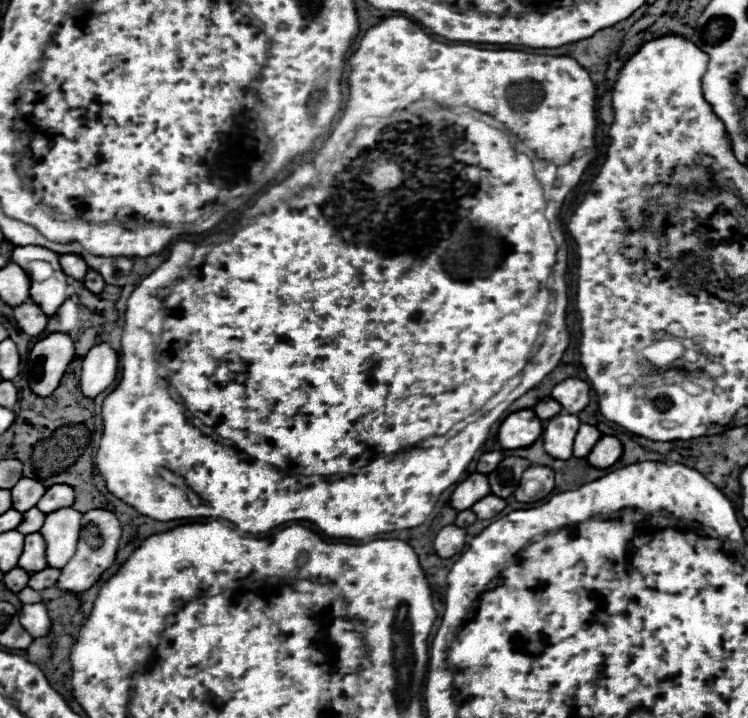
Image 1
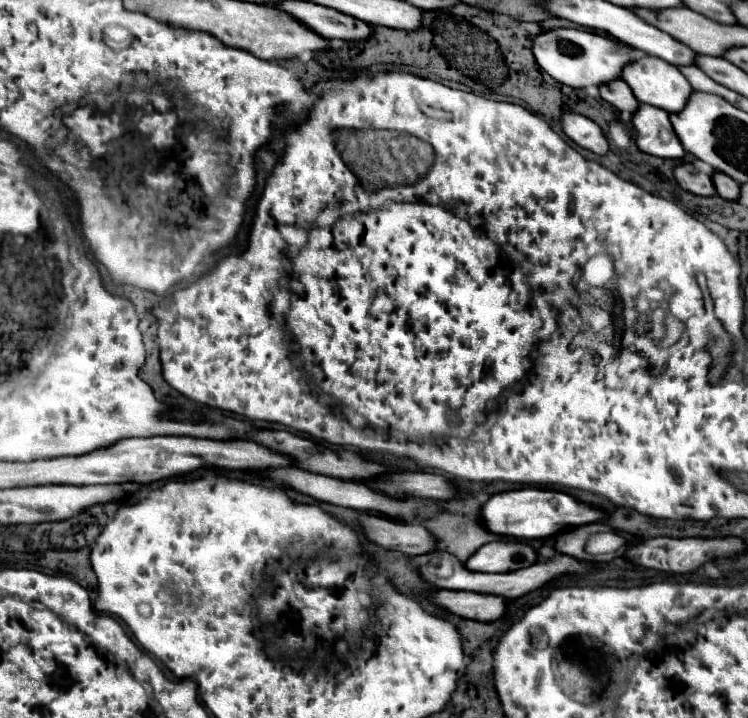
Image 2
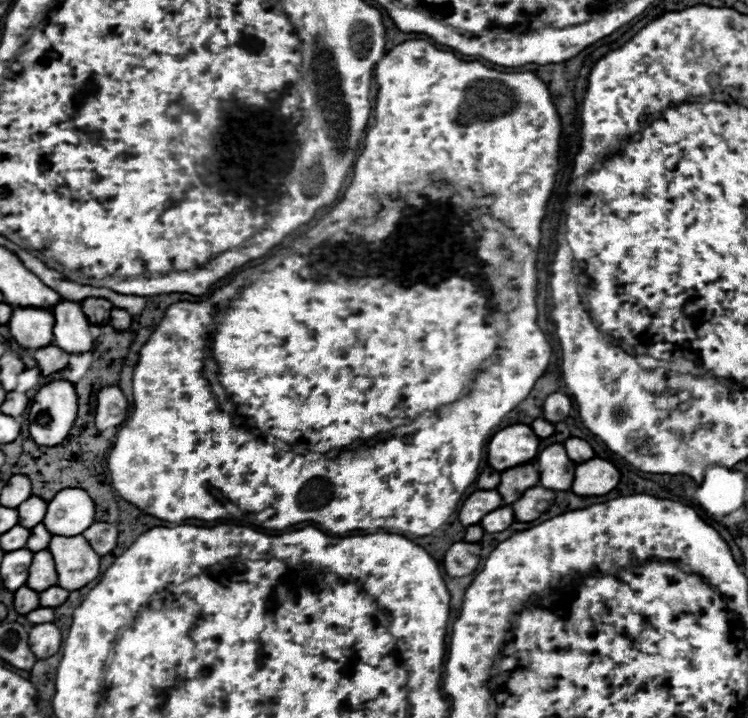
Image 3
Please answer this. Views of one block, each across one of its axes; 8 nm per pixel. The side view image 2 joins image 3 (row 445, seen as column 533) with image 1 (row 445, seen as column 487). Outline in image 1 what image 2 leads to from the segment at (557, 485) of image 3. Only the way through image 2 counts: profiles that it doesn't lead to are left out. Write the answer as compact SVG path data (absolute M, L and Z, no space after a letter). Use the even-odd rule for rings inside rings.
M556 414L550 420L546 420L546 428L542 434L544 440L544 450L558 458L558 460L566 460L572 456L572 444L574 444L574 436L580 428L580 418L576 414Z

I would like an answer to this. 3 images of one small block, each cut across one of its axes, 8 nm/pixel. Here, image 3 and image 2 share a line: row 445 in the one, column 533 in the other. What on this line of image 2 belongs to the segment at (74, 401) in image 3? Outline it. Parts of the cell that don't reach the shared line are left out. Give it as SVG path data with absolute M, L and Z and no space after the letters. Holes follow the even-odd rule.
M554 28L532 38L532 54L536 64L554 80L572 88L600 86L608 80L620 78L620 72L630 62L630 58L626 52L616 52L614 48L616 46L610 38L578 28Z

